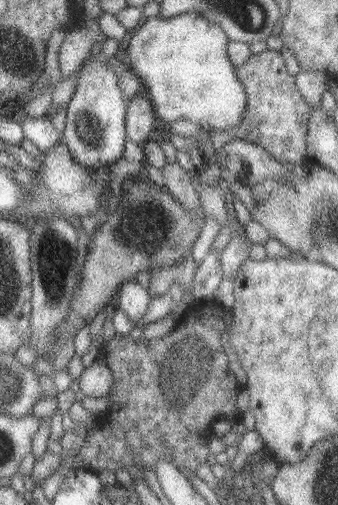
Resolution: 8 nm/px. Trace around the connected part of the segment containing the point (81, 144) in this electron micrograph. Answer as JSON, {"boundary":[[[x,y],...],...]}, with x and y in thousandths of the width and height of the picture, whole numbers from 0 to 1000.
{"boundary":[[[305,109],[266,123],[251,117],[249,123],[207,200],[189,206],[192,234],[180,273],[213,319],[260,337],[308,331],[308,325],[337,325],[358,313],[370,273],[370,198],[346,168],[346,150],[311,127]]]}

